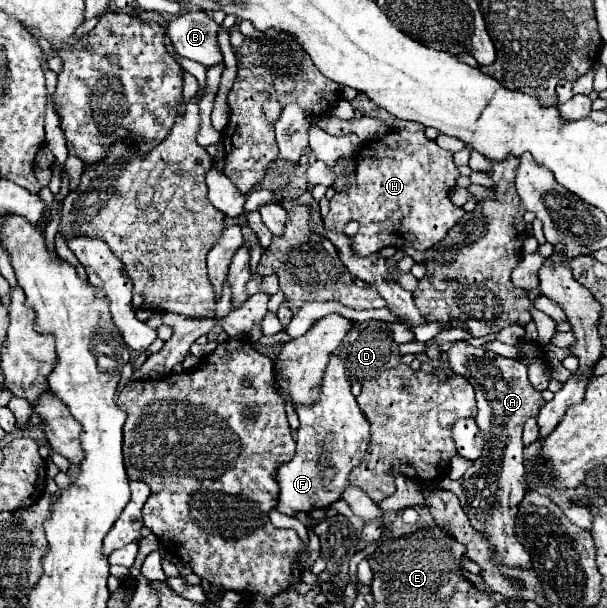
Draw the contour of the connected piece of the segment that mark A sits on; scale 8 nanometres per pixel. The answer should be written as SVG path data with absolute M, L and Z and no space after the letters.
M459 341L449 349L449 367L453 373L463 375L475 387L477 393L477 417L475 423L483 431L485 449L481 457L465 471L461 481L449 481L443 477L439 487L453 491L465 515L469 517L471 527L481 533L487 543L495 549L493 563L505 567L533 569L529 553L517 539L515 517L521 499L525 497L525 467L523 467L523 443L521 431L529 417L537 417L539 409L545 405L545 399L537 389L531 387L527 379L527 367L517 359L507 359L487 351L483 345L473 347L467 341Z

